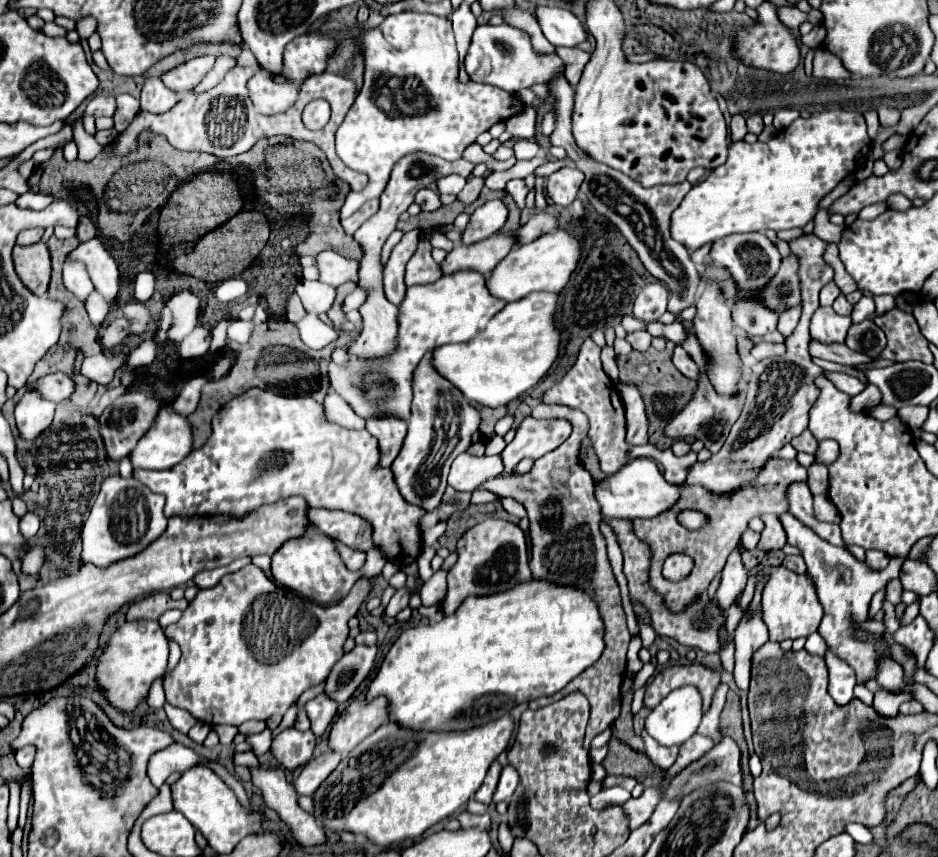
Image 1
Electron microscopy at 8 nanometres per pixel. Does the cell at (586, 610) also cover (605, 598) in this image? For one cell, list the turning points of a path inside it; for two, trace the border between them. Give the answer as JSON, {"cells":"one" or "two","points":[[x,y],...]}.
{"cells":"two","points":[[605,645],[603,640],[604,624],[596,602],[583,590],[557,584]]}

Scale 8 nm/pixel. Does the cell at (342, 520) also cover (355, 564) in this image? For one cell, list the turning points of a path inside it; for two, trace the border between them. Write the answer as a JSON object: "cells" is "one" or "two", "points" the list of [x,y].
{"cells":"two","points":[[331,538],[338,539],[338,541],[341,541],[344,545],[350,547],[350,549],[367,552]]}

